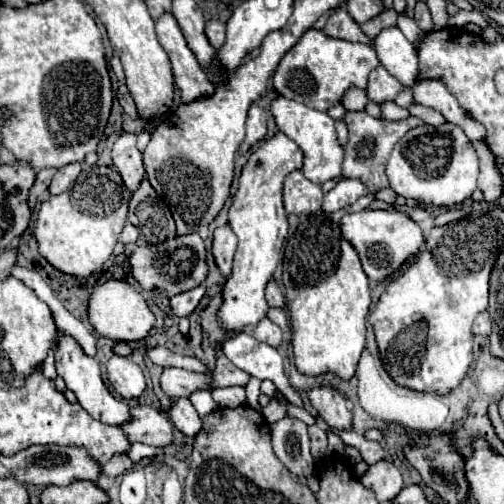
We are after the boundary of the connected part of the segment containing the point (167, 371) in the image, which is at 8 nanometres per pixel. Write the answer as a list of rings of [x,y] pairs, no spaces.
[[[165,367],[161,373],[161,389],[171,397],[189,397],[193,391],[207,387],[211,387],[211,377],[209,375],[199,375],[193,371],[185,371],[185,369],[175,369],[175,367]]]

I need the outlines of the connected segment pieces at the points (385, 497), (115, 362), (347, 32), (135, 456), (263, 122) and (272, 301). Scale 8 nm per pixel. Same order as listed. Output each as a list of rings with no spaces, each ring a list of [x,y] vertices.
[[[379,461],[379,463],[371,465],[359,477],[359,481],[375,493],[377,501],[391,501],[403,489],[401,471],[389,461]]]
[[[113,355],[109,359],[107,379],[123,399],[137,399],[145,391],[145,377],[141,367],[121,355]]]
[[[339,7],[325,25],[325,33],[329,37],[337,37],[337,39],[345,39],[345,41],[363,41],[363,43],[373,43],[373,39],[369,39],[361,27],[351,19],[351,15],[345,11],[345,7]]]
[[[131,443],[131,451],[127,451],[127,457],[133,461],[133,463],[139,463],[139,459],[151,459],[155,457],[155,449],[153,447],[147,447],[145,443]]]
[[[253,103],[247,113],[247,135],[239,147],[239,153],[245,153],[251,145],[261,141],[265,133],[267,133],[267,113],[257,103]]]
[[[271,279],[267,283],[267,289],[265,289],[265,299],[269,303],[269,307],[285,307],[285,299],[283,299],[283,291],[281,287],[277,285],[275,279]]]

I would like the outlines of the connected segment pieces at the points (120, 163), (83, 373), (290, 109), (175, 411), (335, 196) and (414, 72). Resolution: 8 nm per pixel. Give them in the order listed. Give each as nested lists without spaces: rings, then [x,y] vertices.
[[[125,133],[115,141],[115,145],[113,145],[113,165],[121,173],[125,187],[129,191],[135,191],[145,177],[145,169],[143,169],[143,155],[135,145],[133,133]]]
[[[57,329],[57,343],[55,343],[55,367],[57,367],[57,375],[63,377],[67,389],[75,393],[79,405],[93,419],[97,419],[101,423],[107,423],[107,425],[121,425],[121,423],[125,423],[125,421],[131,419],[129,405],[125,401],[117,401],[109,393],[109,389],[105,387],[105,383],[101,381],[101,377],[99,377],[99,371],[101,371],[99,363],[93,357],[89,357],[71,335],[61,333],[59,329]]]
[[[277,97],[271,103],[271,113],[275,117],[275,123],[279,127],[279,131],[283,131],[289,139],[293,139],[301,151],[303,151],[303,167],[301,173],[321,185],[329,179],[339,179],[341,177],[341,163],[343,163],[343,149],[337,141],[337,131],[335,129],[335,119],[331,119],[327,113],[321,113],[317,109],[311,109],[303,103],[285,99],[285,97]]]
[[[177,399],[169,411],[169,419],[175,429],[187,437],[195,437],[201,429],[201,417],[189,399]]]
[[[341,179],[337,181],[337,185],[325,193],[325,199],[323,199],[323,211],[325,213],[333,213],[333,211],[339,211],[343,207],[349,207],[353,205],[361,195],[367,195],[369,191],[365,189],[365,185],[357,179]]]
[[[399,27],[381,29],[381,33],[375,37],[375,51],[380,63],[387,67],[391,75],[405,87],[413,86],[418,75],[417,51],[405,39]]]

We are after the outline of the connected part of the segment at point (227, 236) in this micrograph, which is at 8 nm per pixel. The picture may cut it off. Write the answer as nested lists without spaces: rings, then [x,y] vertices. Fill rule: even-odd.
[[[229,225],[213,231],[211,253],[213,253],[213,259],[217,263],[217,269],[225,277],[231,273],[231,263],[233,263],[235,249],[237,249],[237,239],[235,239],[235,233],[229,229]]]

